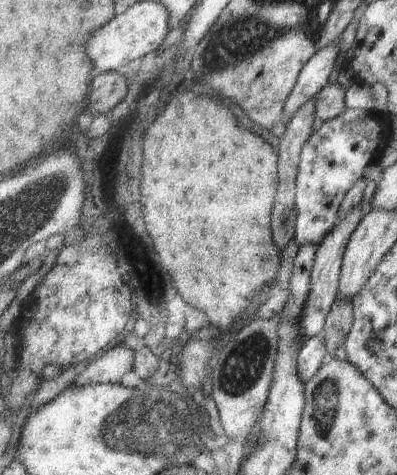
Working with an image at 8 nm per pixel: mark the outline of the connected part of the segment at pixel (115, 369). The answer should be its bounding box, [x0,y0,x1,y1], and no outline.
[72,344,135,386]

